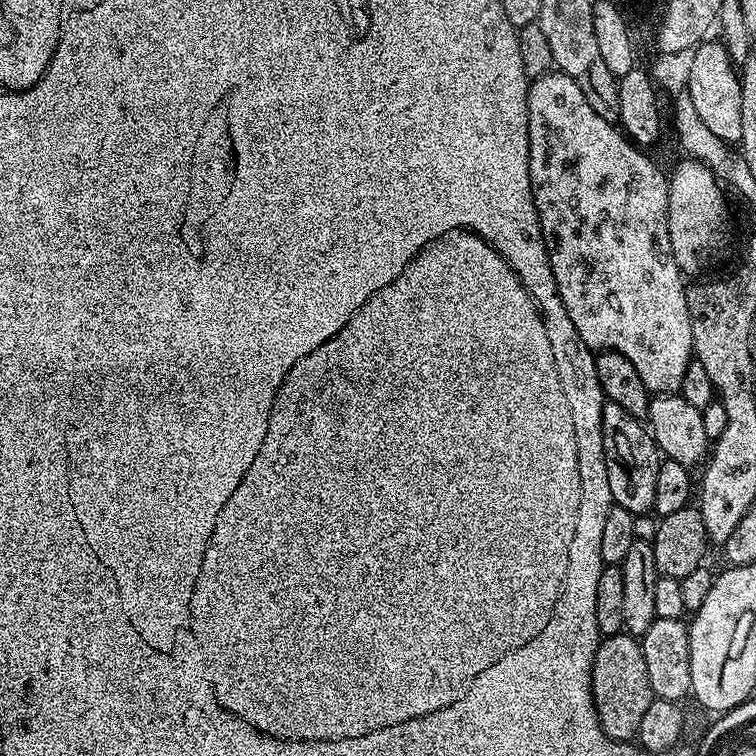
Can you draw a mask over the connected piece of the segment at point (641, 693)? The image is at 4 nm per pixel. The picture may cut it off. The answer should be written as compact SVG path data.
M627 634L603 637L592 659L592 705L596 708L600 729L608 739L631 741L653 699L640 640Z

